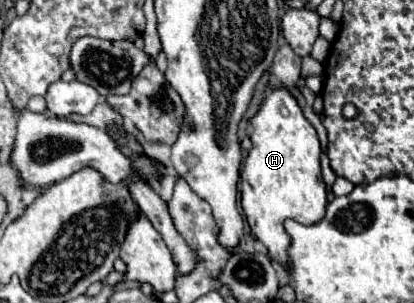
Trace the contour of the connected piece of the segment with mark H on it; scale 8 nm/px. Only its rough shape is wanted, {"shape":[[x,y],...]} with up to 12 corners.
{"shape":[[287,89],[251,119],[241,207],[289,269],[285,219],[325,217],[317,131]]}

